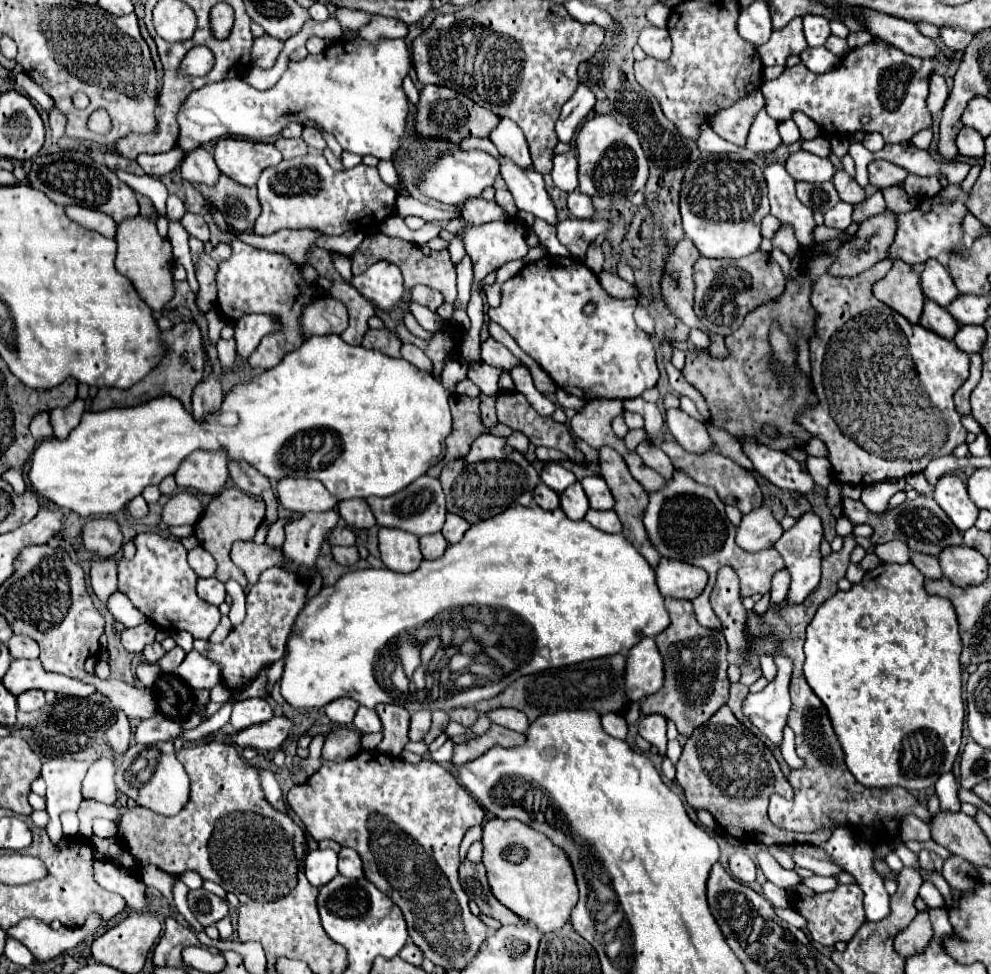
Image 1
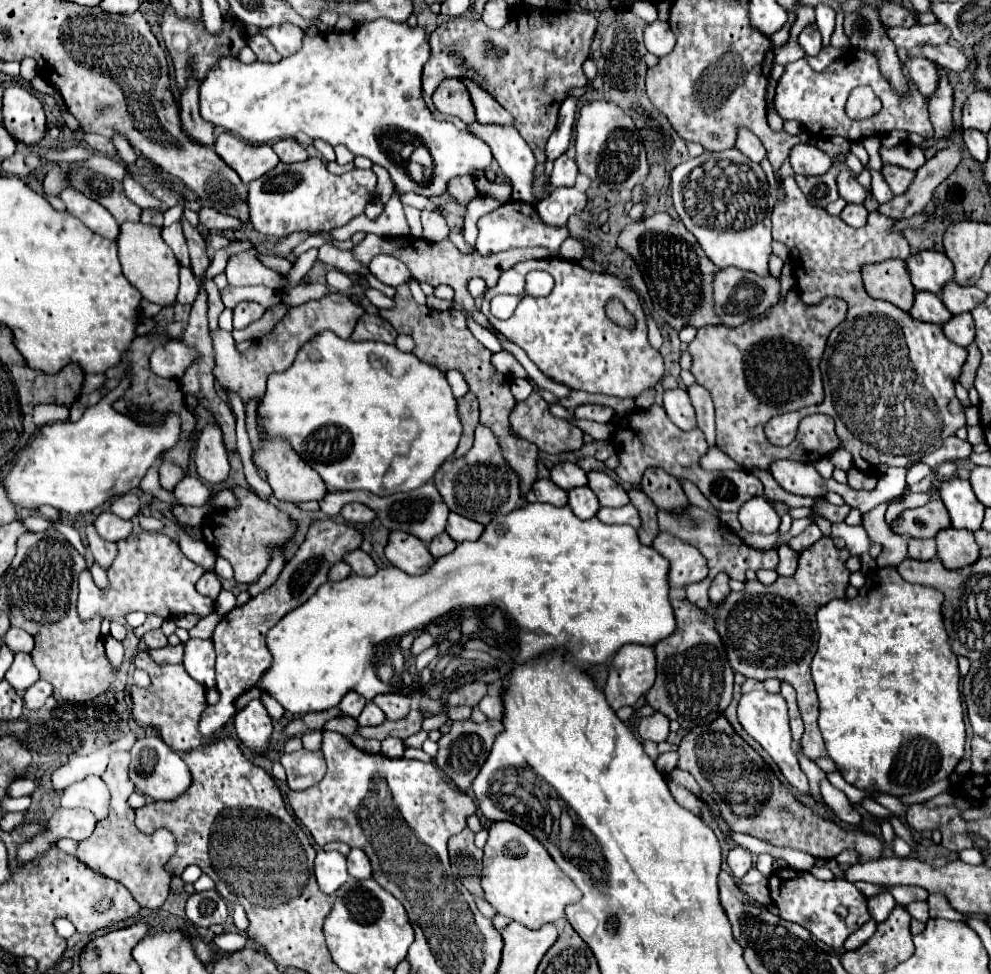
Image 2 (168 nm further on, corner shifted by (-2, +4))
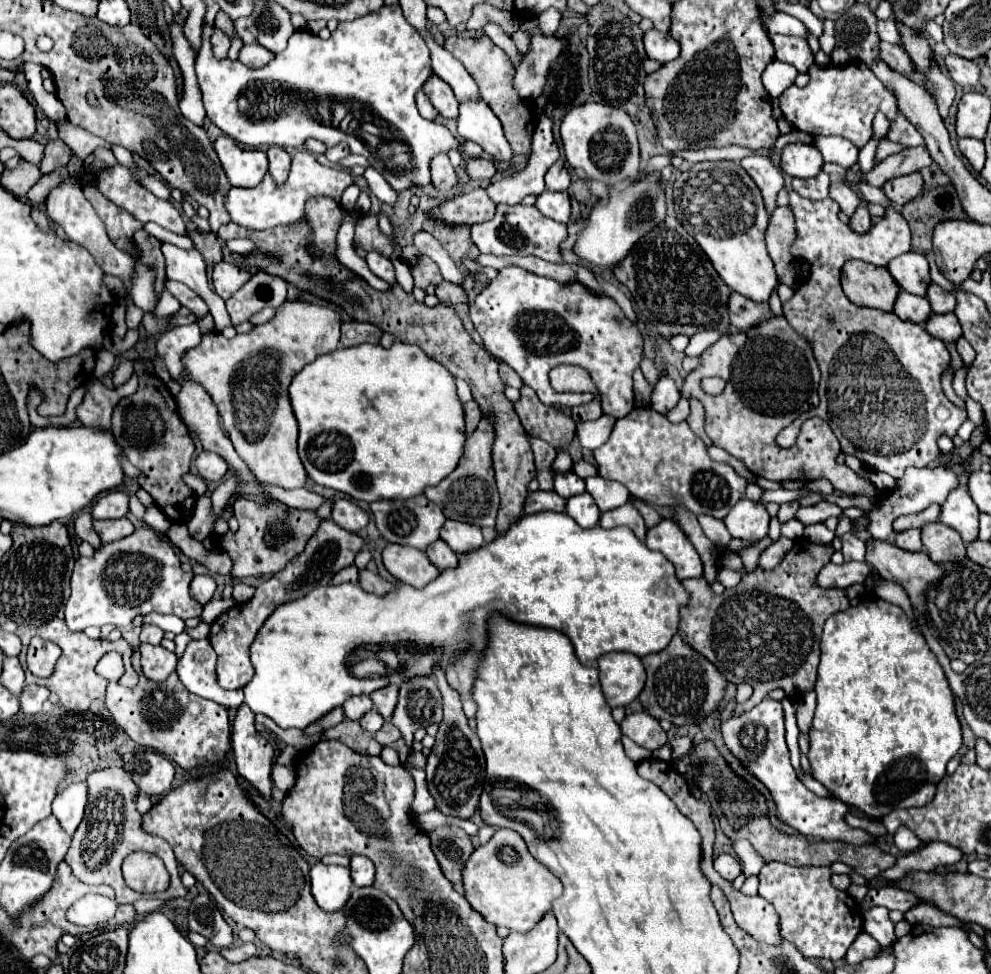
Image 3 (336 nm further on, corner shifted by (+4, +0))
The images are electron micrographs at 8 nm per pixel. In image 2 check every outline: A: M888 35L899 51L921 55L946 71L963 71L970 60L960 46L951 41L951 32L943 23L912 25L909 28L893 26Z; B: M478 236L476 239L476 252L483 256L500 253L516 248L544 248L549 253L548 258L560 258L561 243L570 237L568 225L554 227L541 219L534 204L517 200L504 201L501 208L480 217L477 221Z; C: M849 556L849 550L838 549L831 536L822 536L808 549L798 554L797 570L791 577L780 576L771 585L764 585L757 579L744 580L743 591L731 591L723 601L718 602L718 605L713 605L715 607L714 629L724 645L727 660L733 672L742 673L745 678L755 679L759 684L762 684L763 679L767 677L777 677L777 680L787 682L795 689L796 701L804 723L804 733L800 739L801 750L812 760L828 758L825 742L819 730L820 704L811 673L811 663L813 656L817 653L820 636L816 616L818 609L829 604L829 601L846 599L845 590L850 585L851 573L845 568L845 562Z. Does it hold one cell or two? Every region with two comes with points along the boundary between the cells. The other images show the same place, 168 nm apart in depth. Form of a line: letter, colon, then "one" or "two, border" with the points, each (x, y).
A: two, border (950, 42), (935, 45), (926, 44), (920, 50), (921, 54)
B: one
C: one

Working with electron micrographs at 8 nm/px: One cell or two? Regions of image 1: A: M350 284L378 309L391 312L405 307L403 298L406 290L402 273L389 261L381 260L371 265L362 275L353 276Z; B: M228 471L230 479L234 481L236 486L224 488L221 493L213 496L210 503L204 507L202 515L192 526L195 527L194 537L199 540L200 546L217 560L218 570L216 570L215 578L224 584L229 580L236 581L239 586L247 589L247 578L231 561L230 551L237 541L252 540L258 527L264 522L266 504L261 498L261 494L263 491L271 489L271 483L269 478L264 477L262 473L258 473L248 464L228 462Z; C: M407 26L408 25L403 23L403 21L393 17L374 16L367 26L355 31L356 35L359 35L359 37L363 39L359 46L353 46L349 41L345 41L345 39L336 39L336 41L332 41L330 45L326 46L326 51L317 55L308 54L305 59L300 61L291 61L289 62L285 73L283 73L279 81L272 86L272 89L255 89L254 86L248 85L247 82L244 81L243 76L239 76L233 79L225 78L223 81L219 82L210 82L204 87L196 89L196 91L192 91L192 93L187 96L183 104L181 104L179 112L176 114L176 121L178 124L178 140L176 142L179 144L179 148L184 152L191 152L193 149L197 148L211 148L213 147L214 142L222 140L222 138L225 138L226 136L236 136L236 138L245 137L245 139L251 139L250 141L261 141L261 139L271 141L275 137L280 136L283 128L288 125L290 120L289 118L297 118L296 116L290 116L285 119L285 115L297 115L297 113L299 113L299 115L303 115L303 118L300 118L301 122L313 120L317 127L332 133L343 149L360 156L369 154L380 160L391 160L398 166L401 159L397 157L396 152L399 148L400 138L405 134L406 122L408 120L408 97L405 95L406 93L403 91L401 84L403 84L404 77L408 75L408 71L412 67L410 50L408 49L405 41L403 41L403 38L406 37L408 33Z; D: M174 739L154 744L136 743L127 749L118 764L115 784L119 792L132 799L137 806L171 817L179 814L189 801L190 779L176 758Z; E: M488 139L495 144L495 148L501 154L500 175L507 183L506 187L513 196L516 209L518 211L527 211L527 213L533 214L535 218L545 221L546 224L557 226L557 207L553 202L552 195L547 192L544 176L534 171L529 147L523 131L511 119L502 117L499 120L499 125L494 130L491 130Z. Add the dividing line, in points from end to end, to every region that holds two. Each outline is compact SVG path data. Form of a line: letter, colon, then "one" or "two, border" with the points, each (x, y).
A: one
B: two, border (235, 487), (249, 494), (260, 496)
C: two, border (402, 38), (382, 38), (373, 41), (363, 40)
D: one
E: two, border (501, 156), (505, 156), (520, 168), (533, 170)

